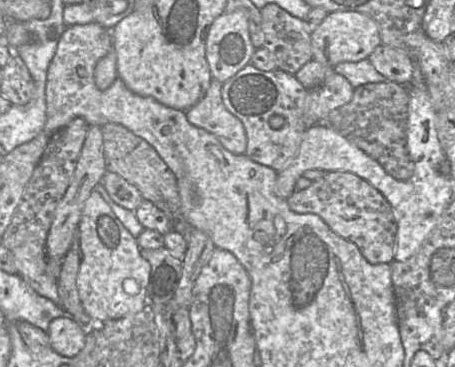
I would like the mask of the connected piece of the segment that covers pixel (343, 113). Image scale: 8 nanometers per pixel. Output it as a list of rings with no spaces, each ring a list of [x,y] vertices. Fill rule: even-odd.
[[[396,82],[367,83],[354,88],[350,102],[324,116],[319,125],[327,127],[377,161],[393,178],[406,181],[414,172],[414,163],[406,147],[406,123],[409,95],[407,86]]]

